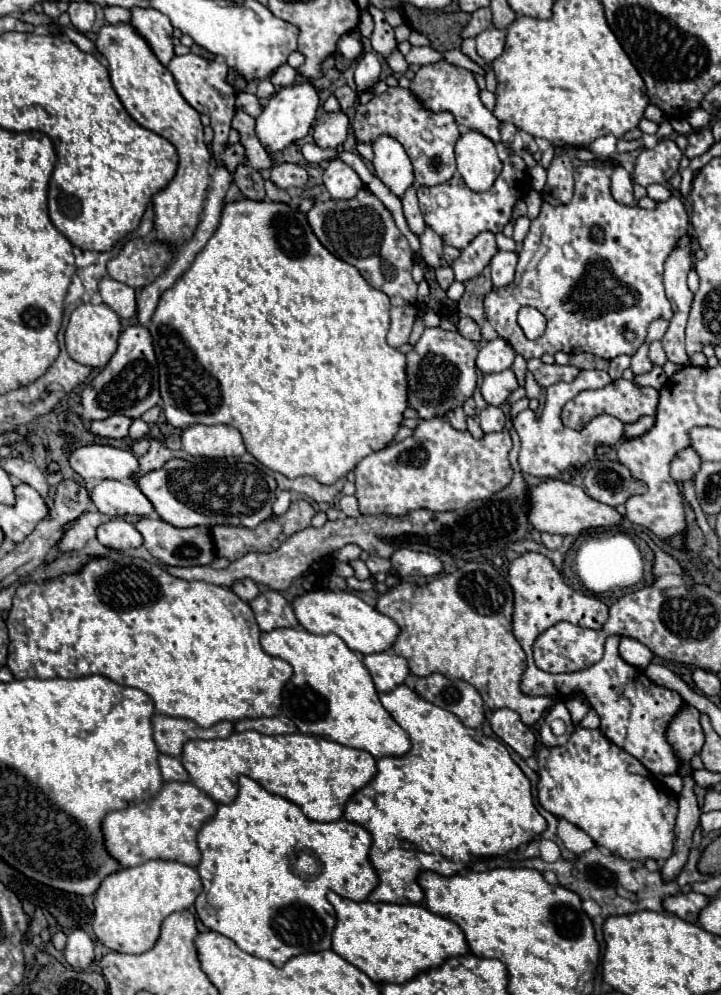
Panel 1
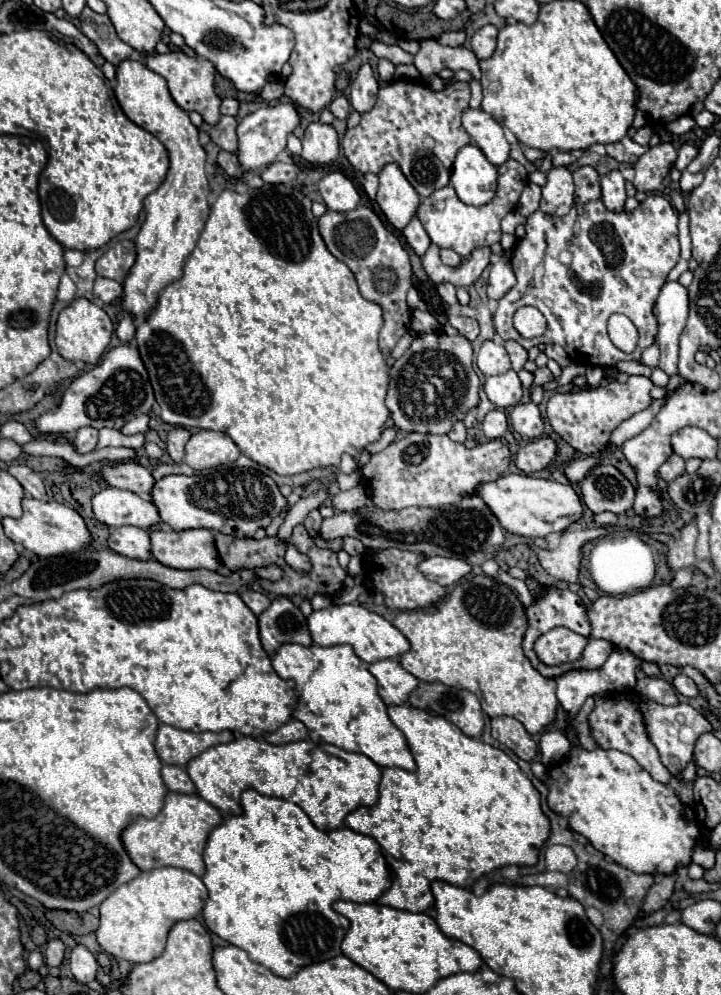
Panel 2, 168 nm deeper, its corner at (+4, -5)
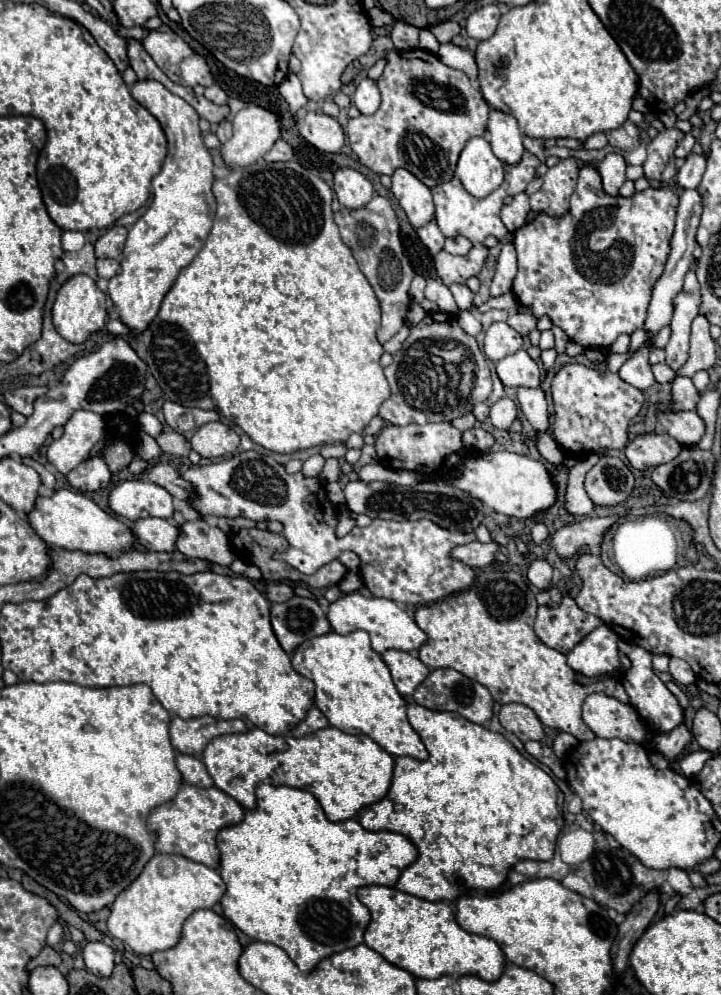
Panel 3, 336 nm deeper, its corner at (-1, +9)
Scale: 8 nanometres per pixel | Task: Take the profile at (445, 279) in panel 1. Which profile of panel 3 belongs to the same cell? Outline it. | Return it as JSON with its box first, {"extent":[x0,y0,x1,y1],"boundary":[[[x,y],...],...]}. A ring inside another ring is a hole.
{"extent":[450,284,472,310],"boundary":[[[450,284],[450,292],[458,304],[460,310],[470,310],[472,308],[472,292],[468,290],[466,284]]]}

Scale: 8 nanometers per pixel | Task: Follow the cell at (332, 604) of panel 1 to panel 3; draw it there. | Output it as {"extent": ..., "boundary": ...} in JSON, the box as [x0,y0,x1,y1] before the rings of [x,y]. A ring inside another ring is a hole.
{"extent":[326,592,426,654],"boundary":[[[350,592],[328,606],[326,618],[328,618],[332,630],[338,634],[350,634],[354,630],[368,632],[372,648],[380,654],[386,650],[392,650],[392,648],[406,650],[406,652],[418,650],[426,642],[426,634],[418,628],[414,618],[410,618],[406,614],[406,610],[402,610],[396,602],[392,602],[388,598],[366,598],[360,592]]]}

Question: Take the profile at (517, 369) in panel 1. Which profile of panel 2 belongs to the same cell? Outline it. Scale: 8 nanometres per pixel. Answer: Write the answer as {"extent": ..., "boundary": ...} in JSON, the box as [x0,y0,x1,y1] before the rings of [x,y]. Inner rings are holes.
{"extent":[503,340,527,372],"boundary":[[[505,340],[505,342],[503,342],[503,346],[505,346],[505,350],[507,350],[509,358],[511,358],[513,370],[515,370],[515,372],[519,372],[519,370],[523,368],[523,364],[527,362],[527,350],[525,350],[521,344],[517,344],[515,340]]]}

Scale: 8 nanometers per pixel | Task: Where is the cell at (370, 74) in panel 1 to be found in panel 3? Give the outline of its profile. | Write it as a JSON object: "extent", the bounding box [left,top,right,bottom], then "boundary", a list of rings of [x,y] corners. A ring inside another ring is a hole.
{"extent":[354,78,380,114],"boundary":[[[364,78],[356,92],[354,92],[354,104],[356,108],[362,112],[362,114],[374,114],[380,106],[380,90],[376,86],[376,80],[370,80],[370,78]]]}

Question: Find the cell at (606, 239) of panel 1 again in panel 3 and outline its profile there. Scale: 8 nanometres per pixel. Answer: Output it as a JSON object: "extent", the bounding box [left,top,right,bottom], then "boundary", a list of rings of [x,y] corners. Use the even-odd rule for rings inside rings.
{"extent":[512,164,678,348],"boundary":[[[584,164],[576,192],[570,198],[570,210],[562,218],[538,214],[532,222],[514,232],[518,274],[512,282],[512,290],[520,306],[530,308],[536,320],[548,316],[554,326],[562,328],[572,342],[584,348],[610,348],[620,334],[632,334],[644,328],[652,286],[662,276],[666,254],[670,254],[676,208],[678,196],[670,188],[648,188],[636,192],[632,198],[610,196],[602,190],[598,170],[592,164]]]}

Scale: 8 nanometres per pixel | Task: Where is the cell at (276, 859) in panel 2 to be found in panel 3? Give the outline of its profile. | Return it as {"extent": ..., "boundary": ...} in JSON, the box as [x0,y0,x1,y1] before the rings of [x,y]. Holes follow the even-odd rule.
{"extent":[216,784,418,972],"boundary":[[[262,784],[256,788],[258,806],[244,812],[244,820],[226,826],[218,832],[216,846],[220,850],[220,878],[226,884],[226,894],[220,900],[224,916],[246,936],[282,948],[290,960],[310,972],[320,960],[362,944],[364,930],[370,922],[370,912],[356,898],[360,886],[380,884],[394,886],[406,866],[418,852],[414,844],[396,832],[370,832],[358,820],[330,822],[318,800],[300,788]]]}

